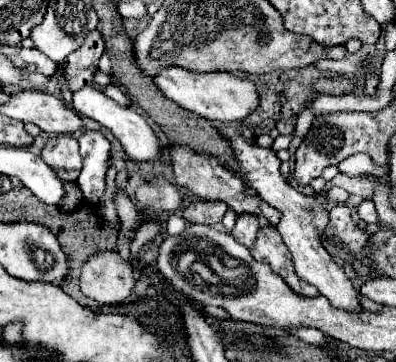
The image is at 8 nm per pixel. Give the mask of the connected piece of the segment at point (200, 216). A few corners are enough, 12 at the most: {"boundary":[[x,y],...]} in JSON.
{"boundary":[[193,201],[183,209],[189,223],[221,223],[229,207],[221,201]]}

